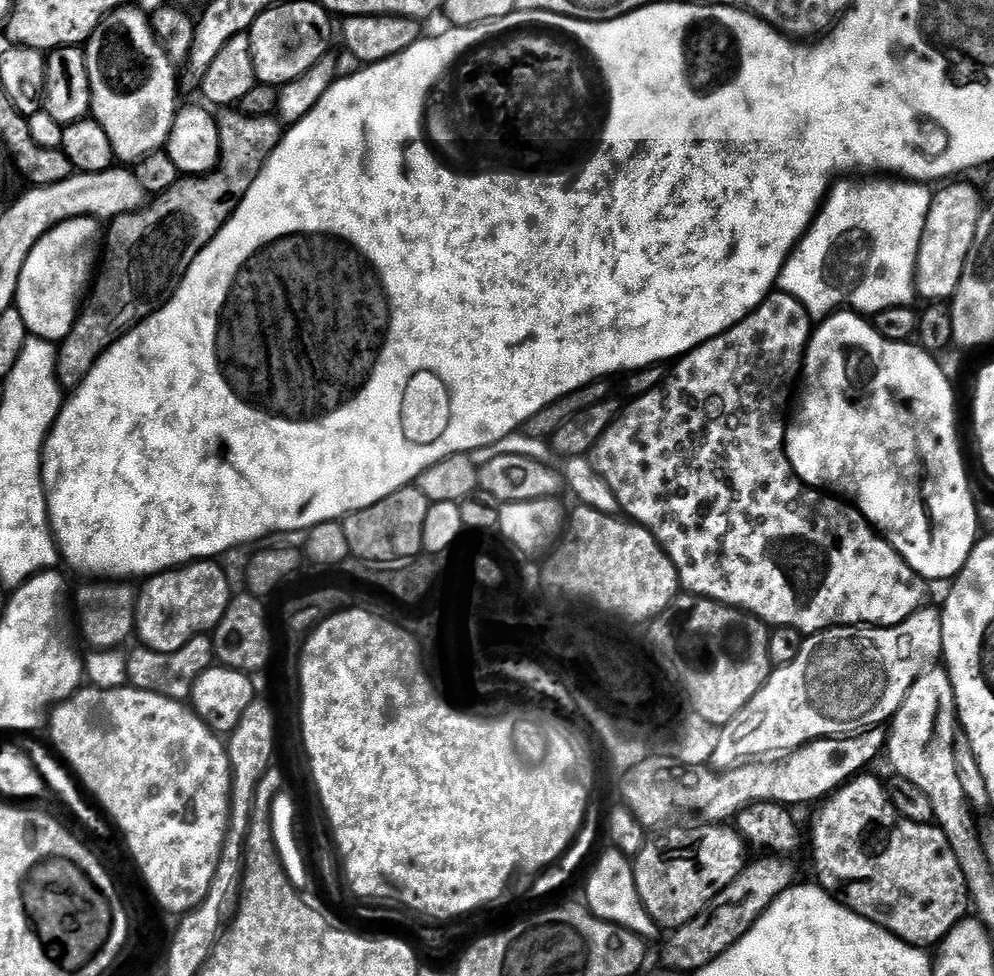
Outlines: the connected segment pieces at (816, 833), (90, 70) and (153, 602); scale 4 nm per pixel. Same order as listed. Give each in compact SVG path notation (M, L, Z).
M856 778L844 785L843 788L832 793L823 801L824 809L816 816L816 825L812 828L812 860L816 863L816 876L820 887L825 888L830 895L836 897L841 904L852 909L862 918L874 922L880 928L884 928L890 934L894 934L900 940L907 944L915 944L918 948L927 949L928 944L931 946L939 945L947 932L958 923L959 920L965 919L966 913L970 908L970 897L968 895L968 883L962 874L962 866L958 866L958 858L952 849L952 841L948 839L944 829L935 823L929 822L919 824L910 818L903 816L899 810L892 805L892 800L887 791L876 780L864 780L865 778Z
M139 6L115 8L100 20L82 48L84 66L92 95L91 119L97 120L110 138L113 157L120 162L135 162L152 152L159 152L168 143L168 134L178 111L176 104L176 68L152 28L149 13Z
M211 559L197 560L143 581L144 589L134 600L134 632L145 648L173 652L190 639L207 633L228 608L228 576Z

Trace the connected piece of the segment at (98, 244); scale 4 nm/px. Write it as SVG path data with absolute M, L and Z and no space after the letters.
M74 216L38 238L20 271L14 307L33 337L59 342L67 338L94 280L102 252L102 224L94 216Z

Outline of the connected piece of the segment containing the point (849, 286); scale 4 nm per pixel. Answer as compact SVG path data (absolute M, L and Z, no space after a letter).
M844 178L839 182L832 185L821 209L816 214L815 220L813 220L812 225L808 228L808 232L806 235L800 239L799 244L796 245L796 249L792 251L792 255L788 257L788 260L784 263L784 268L780 272L780 278L778 281L779 291L785 292L786 294L790 294L794 299L798 302L802 302L802 306L806 311L808 311L809 316L813 318L827 318L832 315L833 312L837 310L851 310L854 312L859 312L861 314L875 314L877 312L881 312L882 310L886 310L887 308L893 308L894 306L908 306L913 302L912 299L917 299L918 293L916 291L916 263L918 262L918 250L920 249L920 243L922 242L922 234L926 230L926 218L930 214L930 206L932 205L932 198L934 195L933 189L927 183L924 182L905 182L900 178Z

